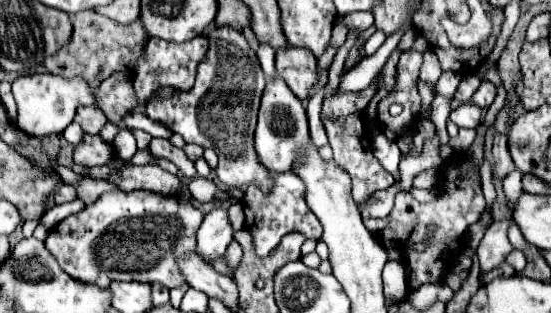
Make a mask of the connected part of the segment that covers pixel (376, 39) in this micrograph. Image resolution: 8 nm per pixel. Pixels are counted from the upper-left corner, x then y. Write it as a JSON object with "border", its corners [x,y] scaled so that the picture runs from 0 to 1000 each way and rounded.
{"border":[[[681,99],[681,112],[673,112],[666,131],[662,131],[662,144],[659,144],[659,163],[662,163],[662,182],[670,182],[670,176],[677,176],[691,144],[695,144],[695,131],[699,131],[699,118],[695,118],[695,105],[688,105],[688,99]]]}

